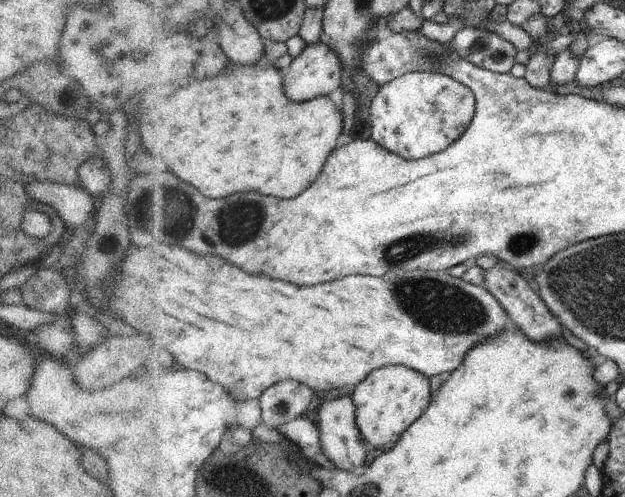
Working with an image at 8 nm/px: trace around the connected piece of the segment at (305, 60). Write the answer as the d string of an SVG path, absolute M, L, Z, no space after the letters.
M326 42L309 46L300 57L291 63L285 72L284 83L287 84L288 95L296 101L306 103L322 96L337 96L344 79L344 59L340 59L338 51L334 51Z

